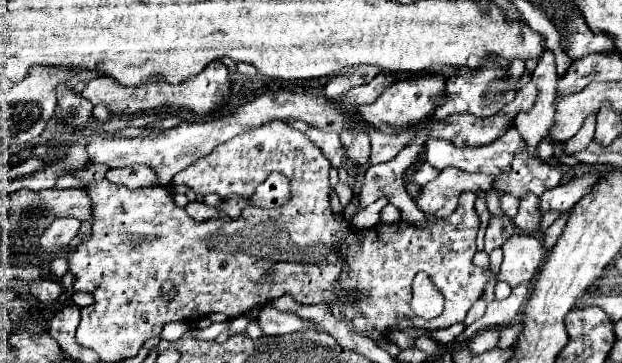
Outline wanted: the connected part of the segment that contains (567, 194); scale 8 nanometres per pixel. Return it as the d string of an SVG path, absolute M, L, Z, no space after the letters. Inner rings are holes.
M587 173L581 175L577 179L571 179L569 183L563 183L555 189L549 189L543 193L541 201L541 211L569 211L573 209L573 205L591 191L591 187L599 181L599 173Z

